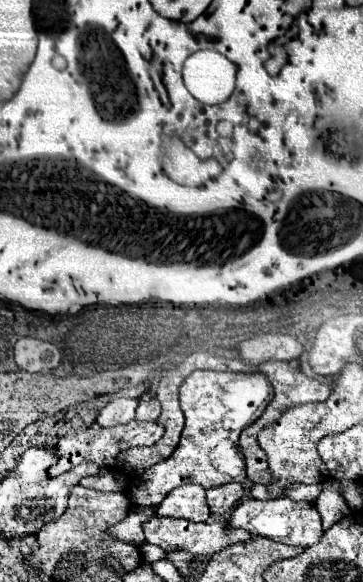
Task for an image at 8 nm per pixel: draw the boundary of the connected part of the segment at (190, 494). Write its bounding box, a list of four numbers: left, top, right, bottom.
[156,484,210,522]

